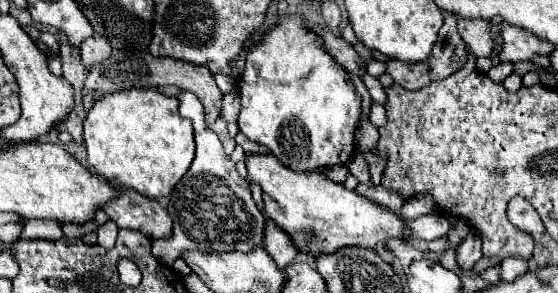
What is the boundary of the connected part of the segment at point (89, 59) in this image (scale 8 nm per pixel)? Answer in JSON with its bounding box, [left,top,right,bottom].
[81,35,111,69]

